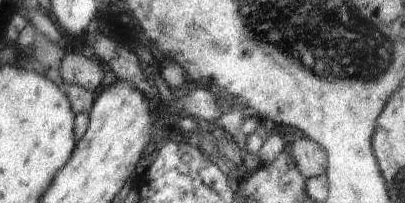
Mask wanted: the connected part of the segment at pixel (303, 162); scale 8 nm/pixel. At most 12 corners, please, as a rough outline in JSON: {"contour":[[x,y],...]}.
{"contour":[[299,137],[291,155],[307,180],[326,175],[326,151]]}

